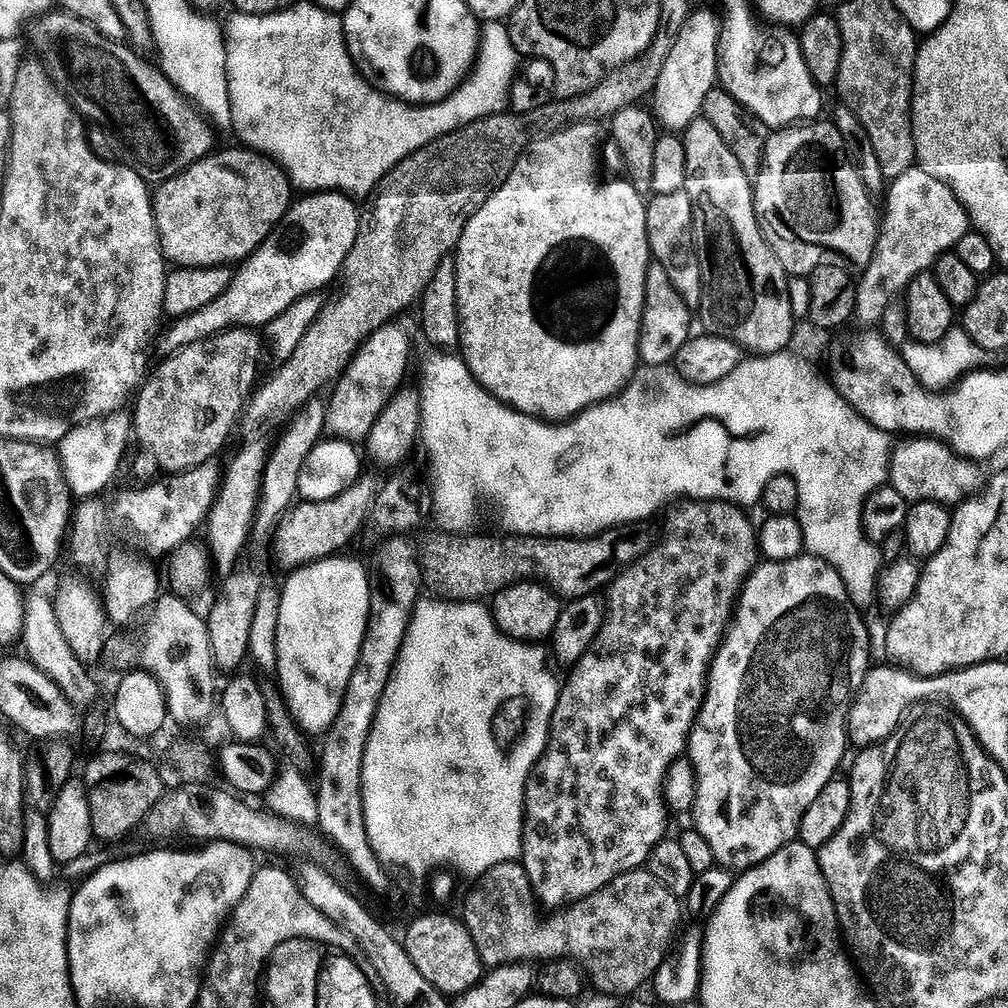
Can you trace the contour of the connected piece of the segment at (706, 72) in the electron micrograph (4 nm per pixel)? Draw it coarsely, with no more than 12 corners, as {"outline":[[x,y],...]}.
{"outline":[[691,13],[655,77],[657,121],[686,130],[718,84],[718,34]]}

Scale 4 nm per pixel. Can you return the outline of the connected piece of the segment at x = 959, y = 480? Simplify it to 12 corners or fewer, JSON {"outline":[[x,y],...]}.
{"outline":[[928,438],[900,445],[889,483],[908,504],[959,505],[986,482]]}

